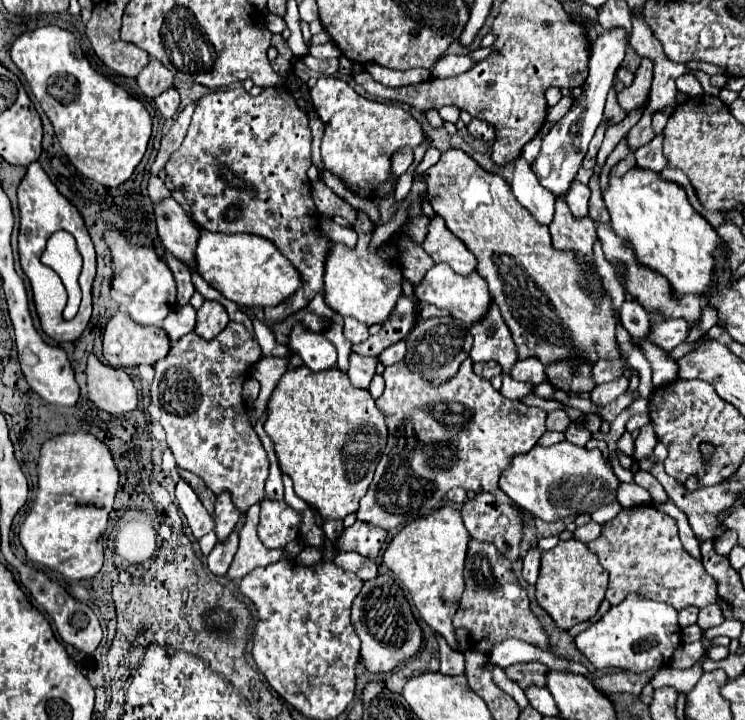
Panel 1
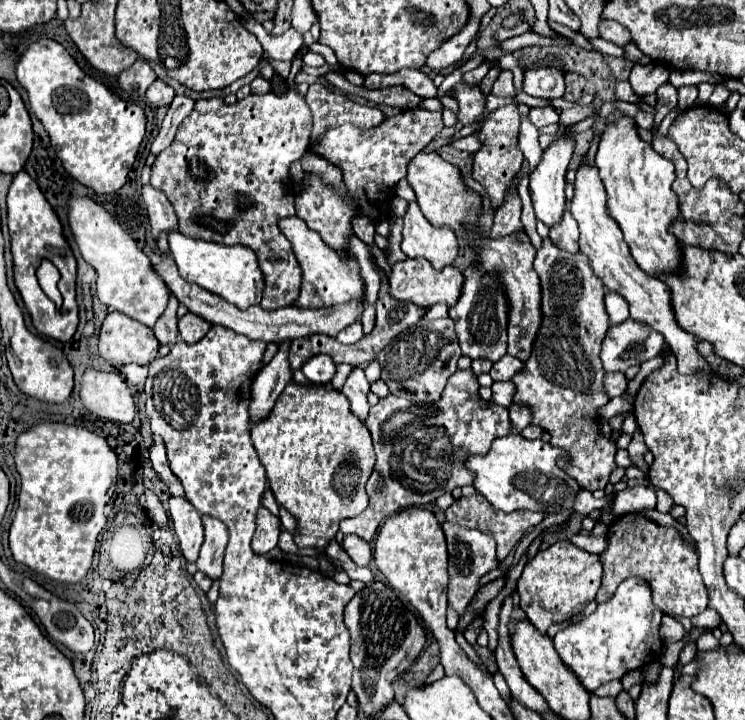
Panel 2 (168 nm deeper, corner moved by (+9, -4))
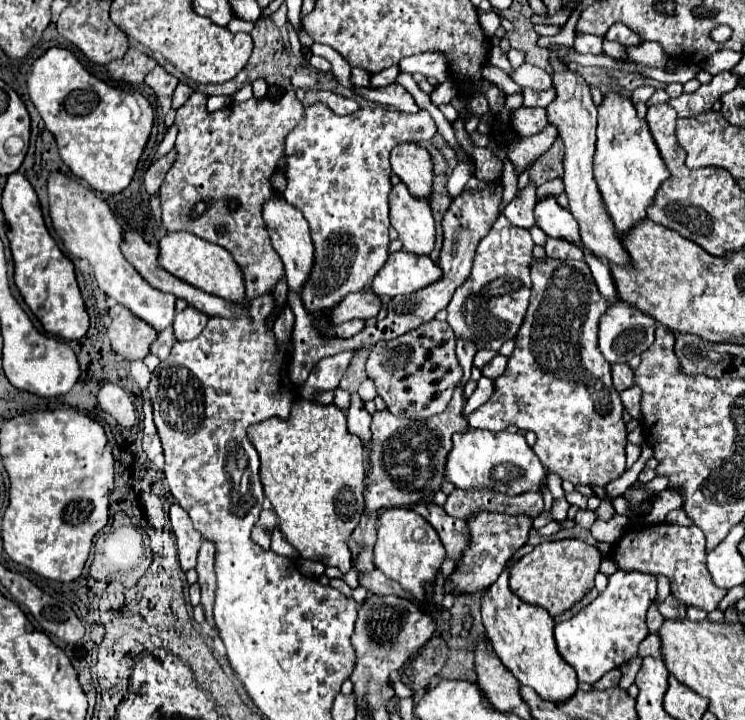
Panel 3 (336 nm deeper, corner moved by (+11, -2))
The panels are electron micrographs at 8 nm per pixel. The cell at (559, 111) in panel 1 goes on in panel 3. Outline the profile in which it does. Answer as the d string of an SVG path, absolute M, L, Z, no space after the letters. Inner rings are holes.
M521 106L513 112L513 118L511 118L511 126L513 126L513 130L517 130L519 136L539 134L547 124L549 124L549 120L547 120L545 108Z

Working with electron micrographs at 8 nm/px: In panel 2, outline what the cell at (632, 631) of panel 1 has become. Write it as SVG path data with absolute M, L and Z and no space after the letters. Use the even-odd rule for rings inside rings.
M631 576L631 578L623 580L623 584L619 584L615 594L611 596L611 600L599 604L593 614L585 616L577 624L571 624L571 626L559 630L553 638L555 640L555 650L559 652L561 660L577 674L581 684L589 692L593 692L601 684L605 684L609 680L615 680L615 678L621 678L625 672L635 670L635 668L643 668L653 662L655 658L659 658L659 654L663 650L663 642L661 642L659 634L662 618L663 613L659 612L659 608L651 600L649 584L643 578Z

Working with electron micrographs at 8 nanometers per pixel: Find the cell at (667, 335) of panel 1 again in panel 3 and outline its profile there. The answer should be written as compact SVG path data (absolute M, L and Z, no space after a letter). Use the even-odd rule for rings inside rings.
M627 302L611 304L599 322L599 350L609 364L629 362L633 356L641 356L645 350L649 350L653 340L655 340L655 320Z

